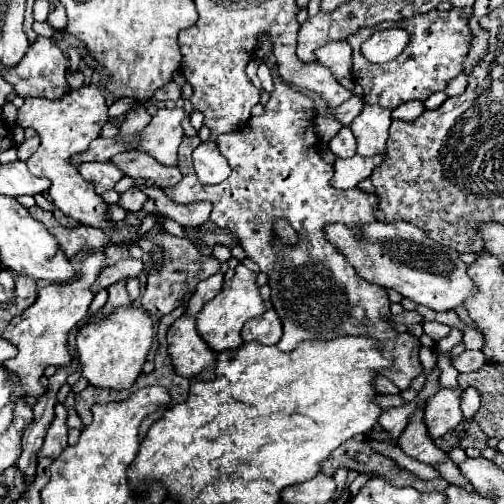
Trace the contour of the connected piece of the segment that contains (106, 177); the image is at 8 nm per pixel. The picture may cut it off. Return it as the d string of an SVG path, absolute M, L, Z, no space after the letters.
M84 162L78 166L78 172L94 184L96 194L110 190L122 178L122 172L112 162Z

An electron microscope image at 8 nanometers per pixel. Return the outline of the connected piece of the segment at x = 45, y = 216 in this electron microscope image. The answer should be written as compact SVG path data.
M34 204L32 208L28 208L30 216L38 222L42 222L60 242L60 248L68 254L68 256L76 256L80 252L88 252L88 250L98 250L110 244L110 236L98 228L90 228L90 226L78 226L78 228L64 228L58 224L58 220L54 218L52 212L42 210L38 204Z

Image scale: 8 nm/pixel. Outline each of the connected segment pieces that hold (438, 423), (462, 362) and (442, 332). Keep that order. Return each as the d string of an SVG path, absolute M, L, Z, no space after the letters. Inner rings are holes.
M440 388L440 392L428 400L424 424L432 440L442 438L448 430L452 430L462 422L460 394L462 394L462 388L460 390Z
M464 350L458 358L452 358L452 366L458 372L474 372L486 364L486 358L480 350Z
M424 322L422 328L424 328L424 332L426 332L434 342L438 342L440 338L444 338L444 336L448 334L448 326L444 326L444 324L440 324L440 322Z

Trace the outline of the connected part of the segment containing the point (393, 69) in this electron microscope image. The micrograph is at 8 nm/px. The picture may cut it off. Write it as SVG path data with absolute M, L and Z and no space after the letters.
M452 8L448 12L430 10L426 14L416 14L414 18L402 20L396 24L396 28L402 28L410 34L410 42L406 44L404 52L386 62L386 64L372 64L368 62L362 52L360 44L374 34L374 28L364 28L348 38L348 44L352 46L352 80L358 82L364 88L364 102L376 104L386 110L394 110L396 106L420 100L424 102L430 94L446 90L448 82L462 74L462 62L470 50L470 28L468 18L472 10L470 8Z

